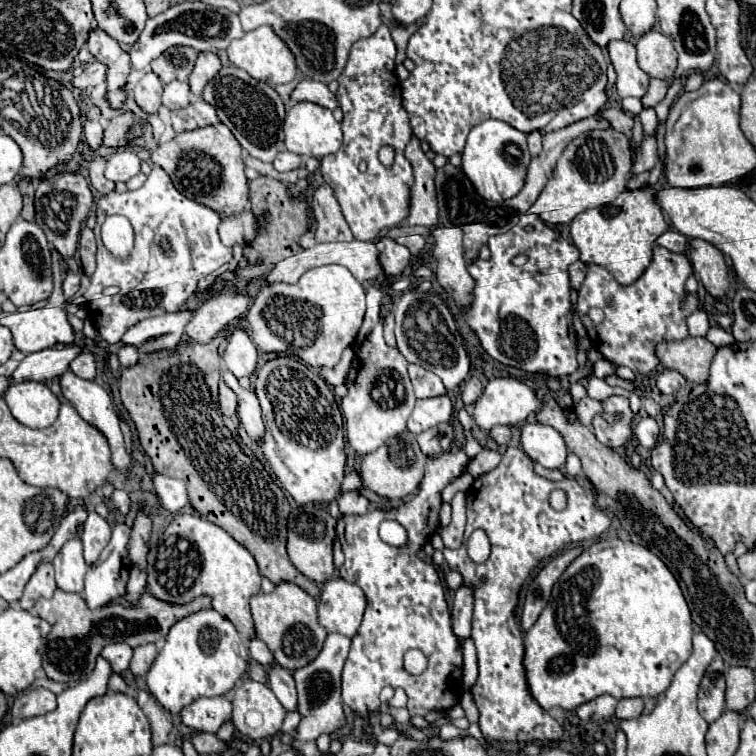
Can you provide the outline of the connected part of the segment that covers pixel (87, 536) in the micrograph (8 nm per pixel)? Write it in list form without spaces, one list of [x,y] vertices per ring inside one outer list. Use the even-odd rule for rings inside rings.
[[[91,511],[85,521],[85,531],[81,537],[83,547],[85,547],[85,559],[89,565],[99,559],[101,551],[109,543],[109,537],[111,537],[111,529],[109,529],[107,521],[103,517],[99,517],[95,511]]]

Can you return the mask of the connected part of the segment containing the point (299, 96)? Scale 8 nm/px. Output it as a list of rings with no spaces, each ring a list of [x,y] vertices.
[[[305,79],[301,81],[293,95],[291,95],[293,101],[311,101],[311,103],[317,103],[321,107],[327,107],[327,109],[337,109],[339,103],[337,103],[337,97],[329,91],[329,87],[325,83],[319,83],[319,81],[313,81],[313,79]]]

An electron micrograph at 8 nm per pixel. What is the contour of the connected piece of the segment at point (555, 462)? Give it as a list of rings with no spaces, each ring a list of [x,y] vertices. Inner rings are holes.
[[[527,423],[521,429],[521,447],[545,469],[561,469],[567,459],[567,447],[559,431],[541,423]]]

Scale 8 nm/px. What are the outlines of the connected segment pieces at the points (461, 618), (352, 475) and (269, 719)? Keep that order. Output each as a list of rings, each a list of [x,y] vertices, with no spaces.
[[[459,587],[451,607],[451,623],[457,639],[465,641],[471,635],[471,617],[473,617],[473,591],[471,587]]]
[[[349,471],[343,479],[343,485],[341,489],[343,491],[357,491],[361,487],[361,477],[359,477],[359,471]]]
[[[249,677],[241,679],[233,691],[233,723],[251,741],[275,737],[287,715],[275,693]]]

